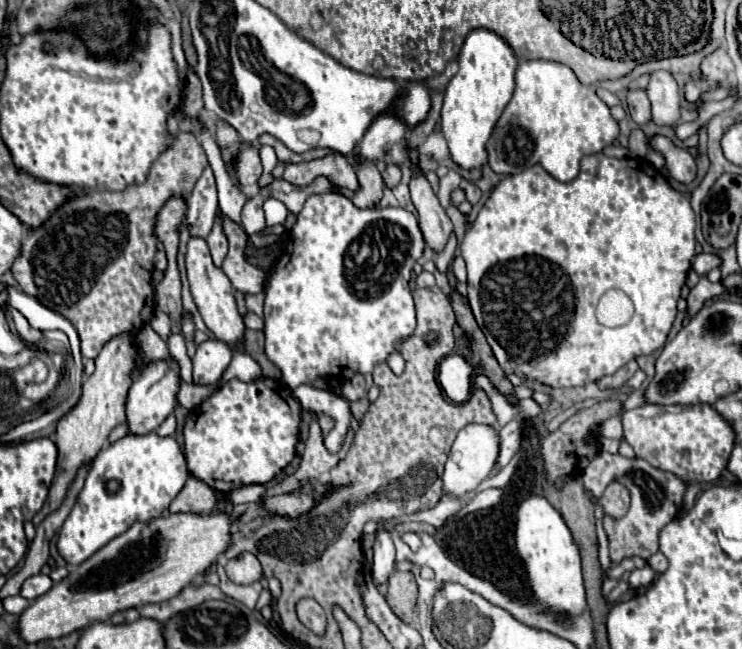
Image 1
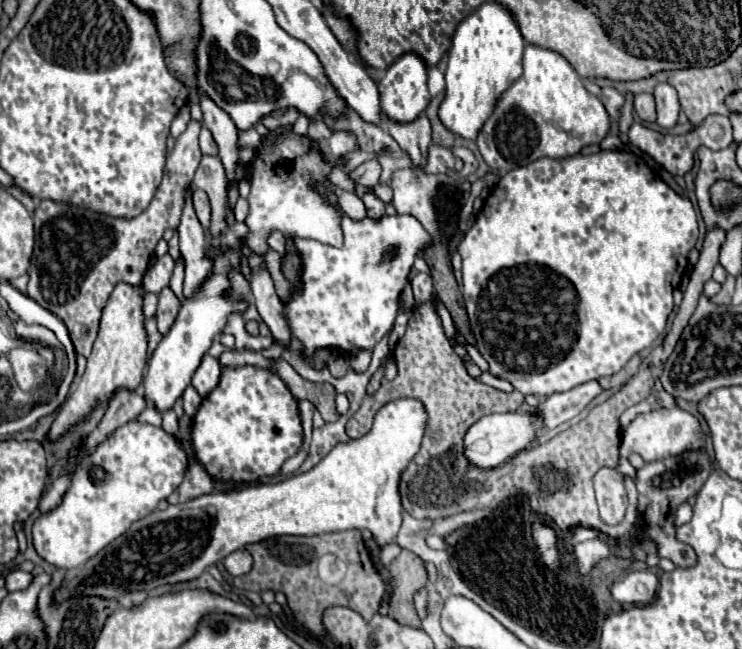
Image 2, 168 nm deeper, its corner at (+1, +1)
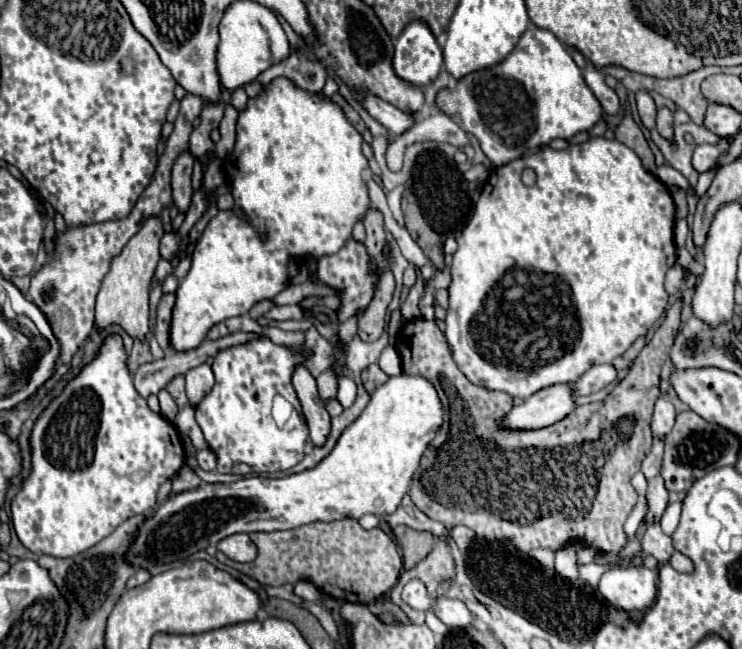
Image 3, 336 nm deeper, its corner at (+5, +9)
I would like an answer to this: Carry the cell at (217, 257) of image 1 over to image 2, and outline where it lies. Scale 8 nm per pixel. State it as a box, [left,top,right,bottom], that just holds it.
[192,156,228,238]

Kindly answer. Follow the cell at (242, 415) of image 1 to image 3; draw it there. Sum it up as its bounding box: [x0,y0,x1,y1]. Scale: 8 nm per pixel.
[196,338,308,474]

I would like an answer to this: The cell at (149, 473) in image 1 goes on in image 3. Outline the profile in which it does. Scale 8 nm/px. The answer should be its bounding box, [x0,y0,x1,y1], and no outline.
[10,334,184,558]

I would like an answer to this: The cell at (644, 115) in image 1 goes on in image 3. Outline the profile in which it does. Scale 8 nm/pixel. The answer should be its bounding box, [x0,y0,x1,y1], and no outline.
[636,90,656,130]

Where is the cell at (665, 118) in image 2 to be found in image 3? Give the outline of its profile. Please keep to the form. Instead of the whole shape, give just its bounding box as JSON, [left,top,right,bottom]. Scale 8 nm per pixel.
[656,108,674,140]

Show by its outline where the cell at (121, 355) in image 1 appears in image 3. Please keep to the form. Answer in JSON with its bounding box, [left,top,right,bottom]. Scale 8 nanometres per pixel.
[96,216,164,338]

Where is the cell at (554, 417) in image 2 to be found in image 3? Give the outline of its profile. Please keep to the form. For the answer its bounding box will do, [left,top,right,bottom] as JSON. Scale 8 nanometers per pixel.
[574,364,618,396]

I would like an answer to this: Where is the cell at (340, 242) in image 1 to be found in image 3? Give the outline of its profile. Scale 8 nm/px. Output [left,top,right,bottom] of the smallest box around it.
[318,240,376,322]

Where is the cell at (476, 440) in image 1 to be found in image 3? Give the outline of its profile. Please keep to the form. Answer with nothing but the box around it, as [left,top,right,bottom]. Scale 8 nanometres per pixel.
[502,384,576,430]

